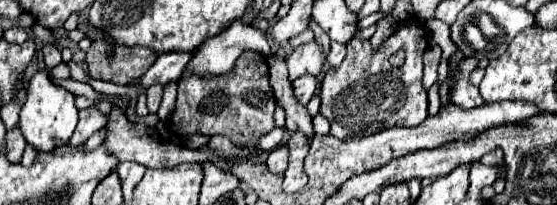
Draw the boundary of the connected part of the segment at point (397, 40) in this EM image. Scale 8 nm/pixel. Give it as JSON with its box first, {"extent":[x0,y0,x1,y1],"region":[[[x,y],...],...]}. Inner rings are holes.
{"extent":[321,19,429,139],"region":[[[413,19],[409,21],[403,21],[399,23],[397,27],[397,33],[393,33],[377,53],[371,51],[369,47],[369,41],[363,41],[363,39],[355,39],[355,41],[349,41],[347,43],[347,55],[343,59],[341,65],[337,67],[331,67],[323,81],[321,81],[321,113],[329,119],[331,123],[331,135],[337,137],[337,139],[351,139],[351,137],[363,137],[363,135],[373,135],[373,133],[379,133],[387,127],[415,127],[419,125],[425,117],[427,117],[427,91],[425,87],[421,85],[421,79],[423,79],[423,53],[425,49],[429,47],[429,41],[427,41],[427,33],[421,25],[417,25]],[[399,49],[405,49],[407,51],[407,59],[401,67],[397,69],[391,69],[391,63],[389,63],[389,57],[399,51]]]}

